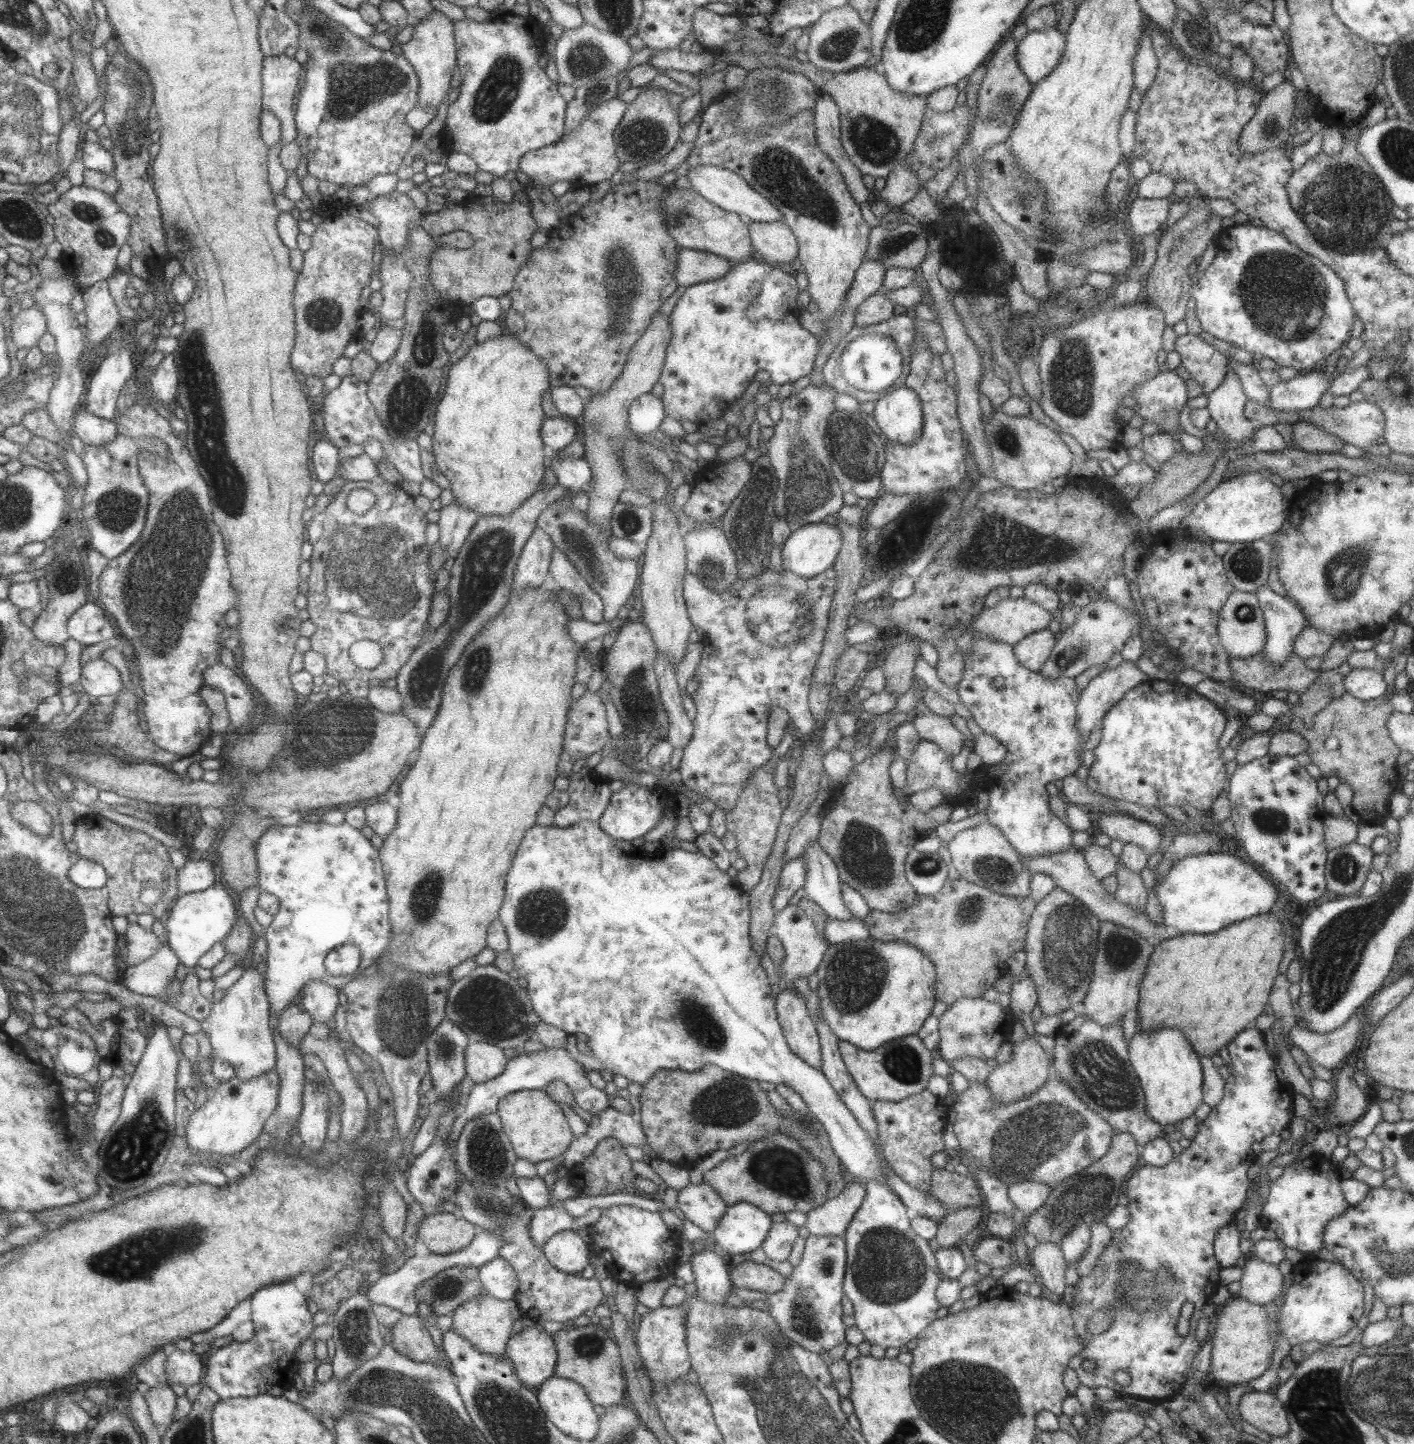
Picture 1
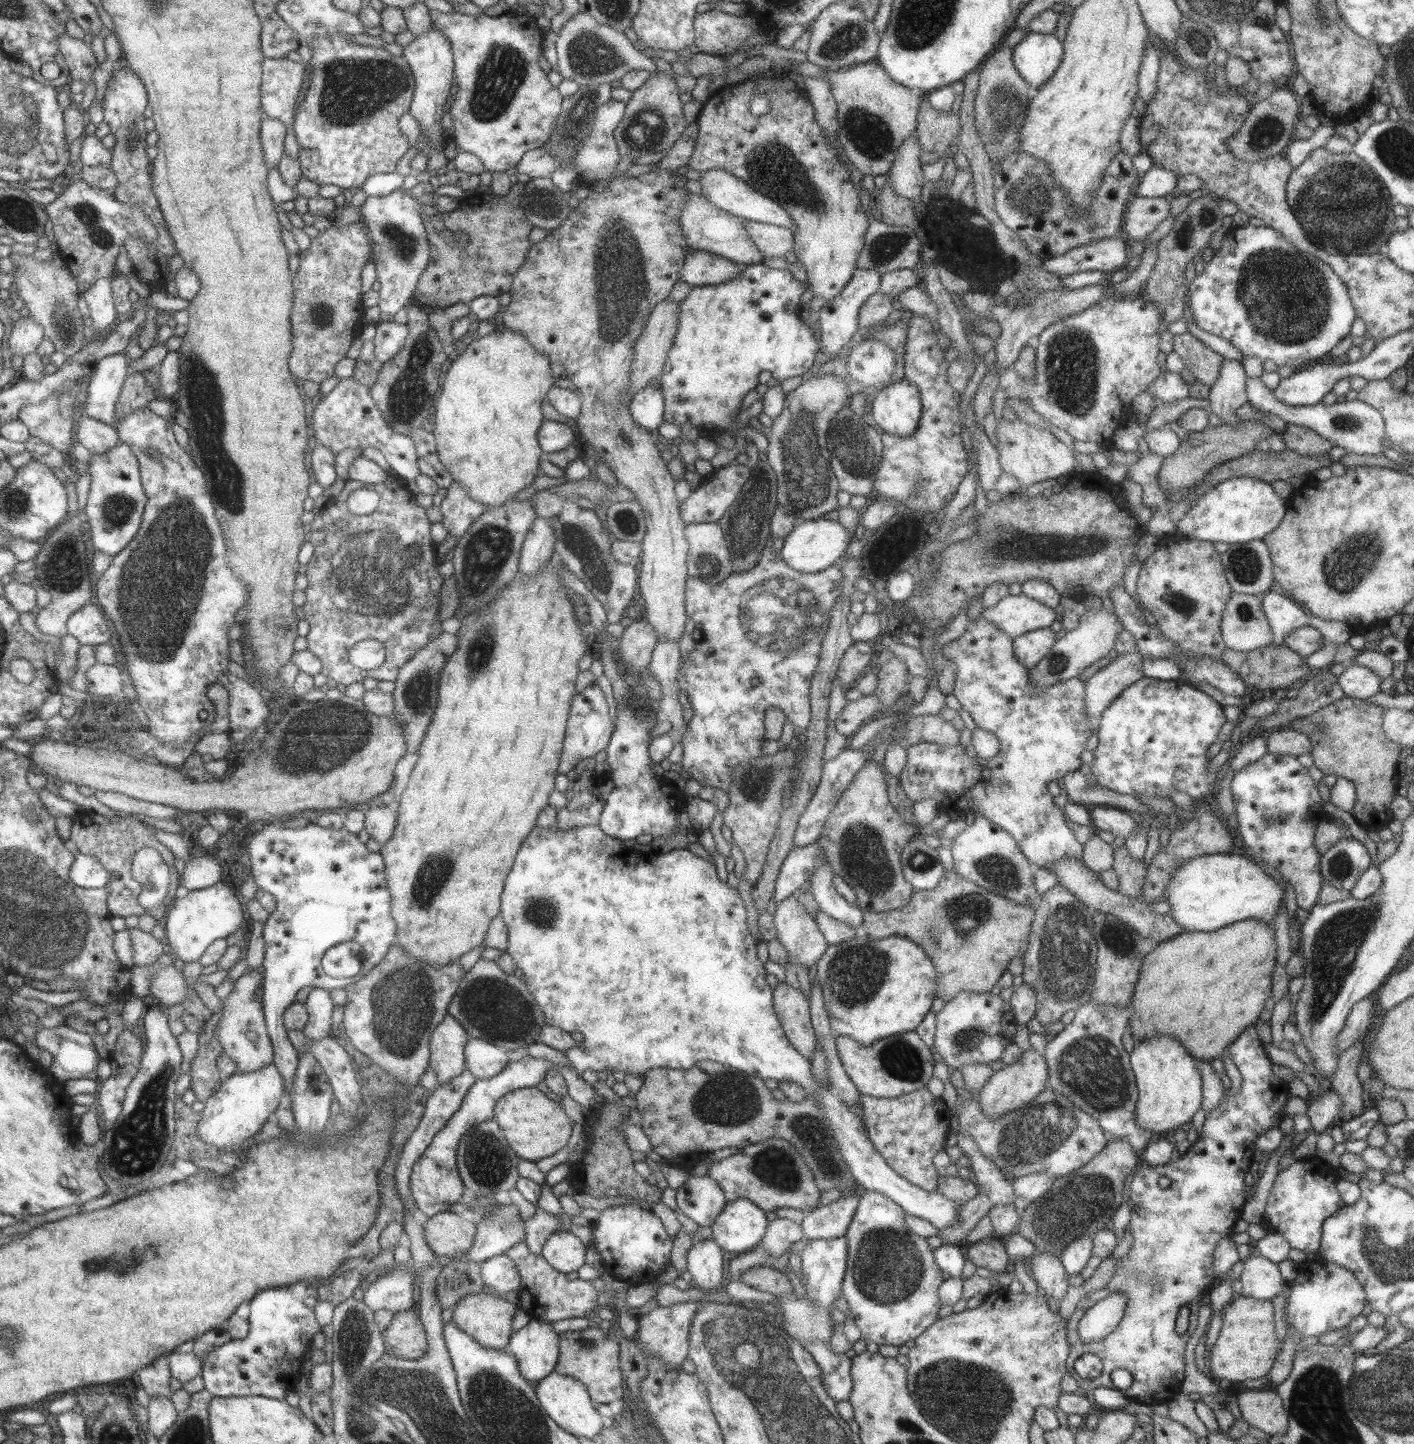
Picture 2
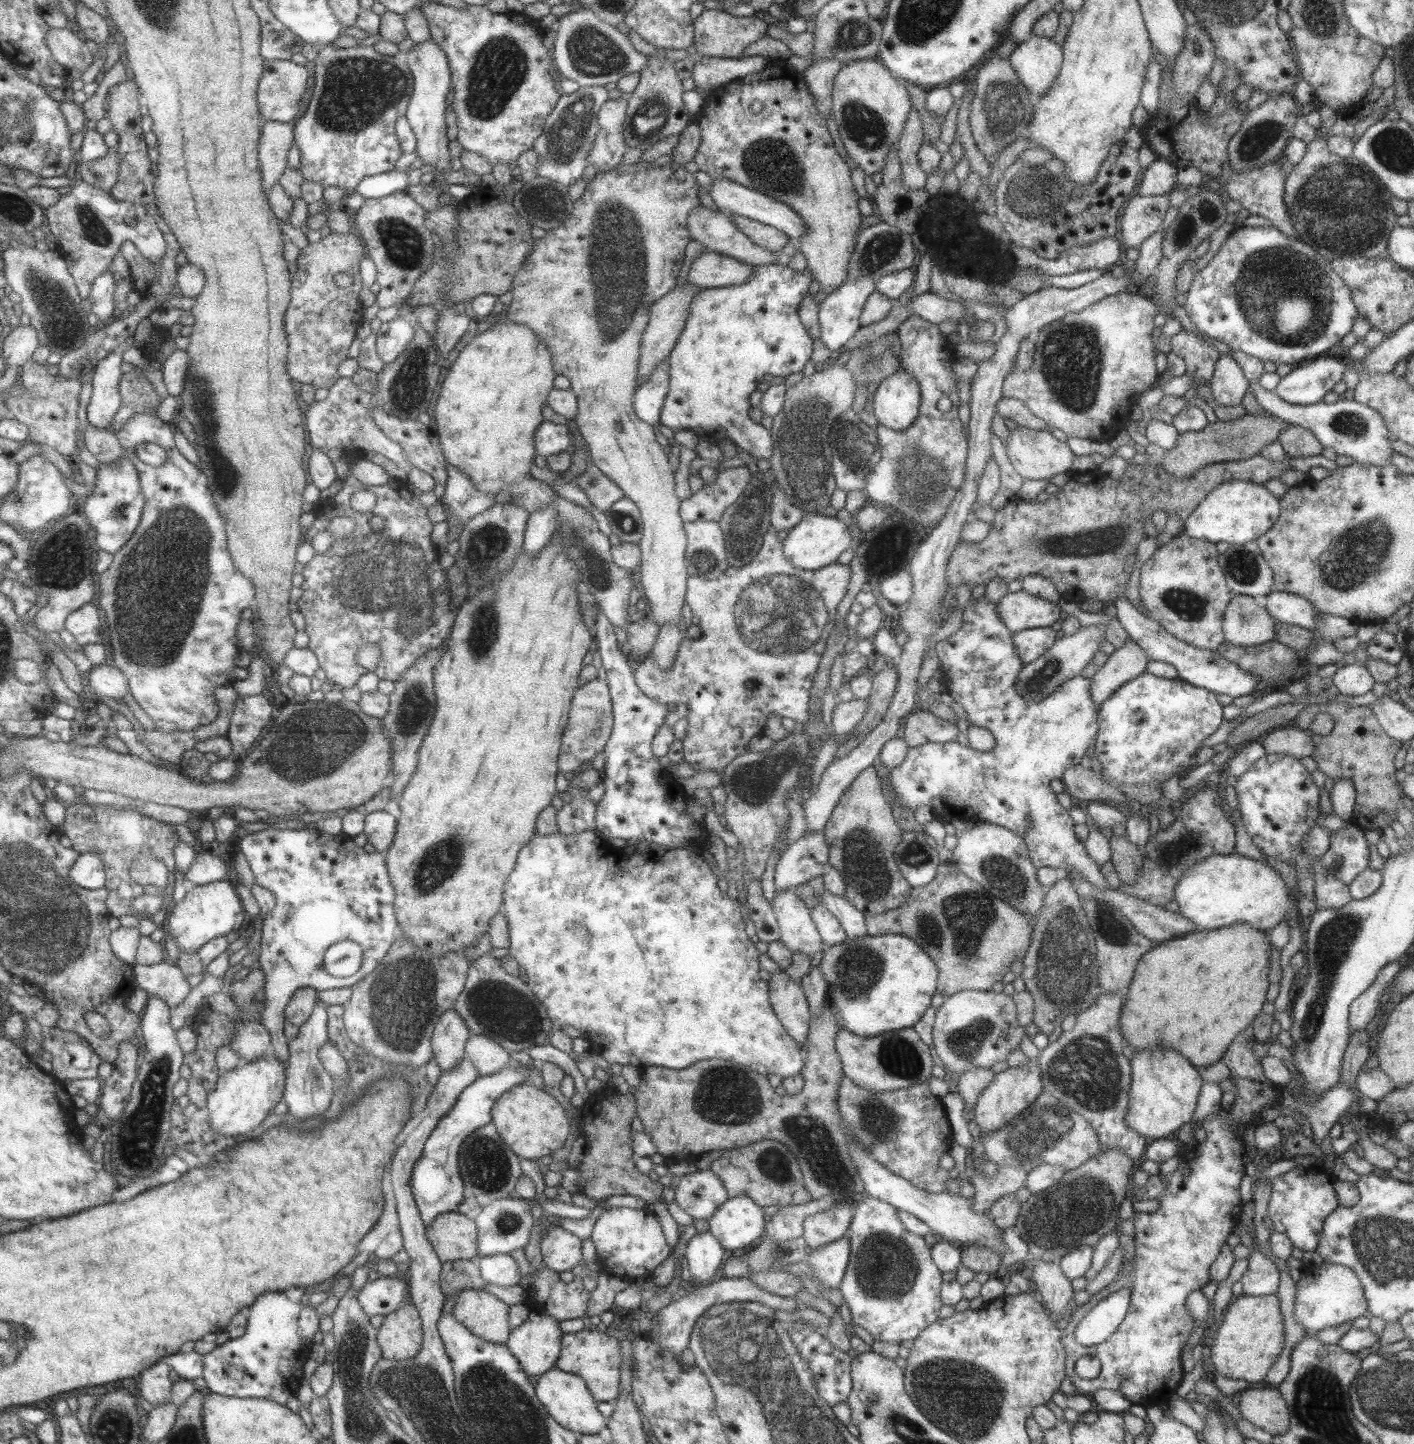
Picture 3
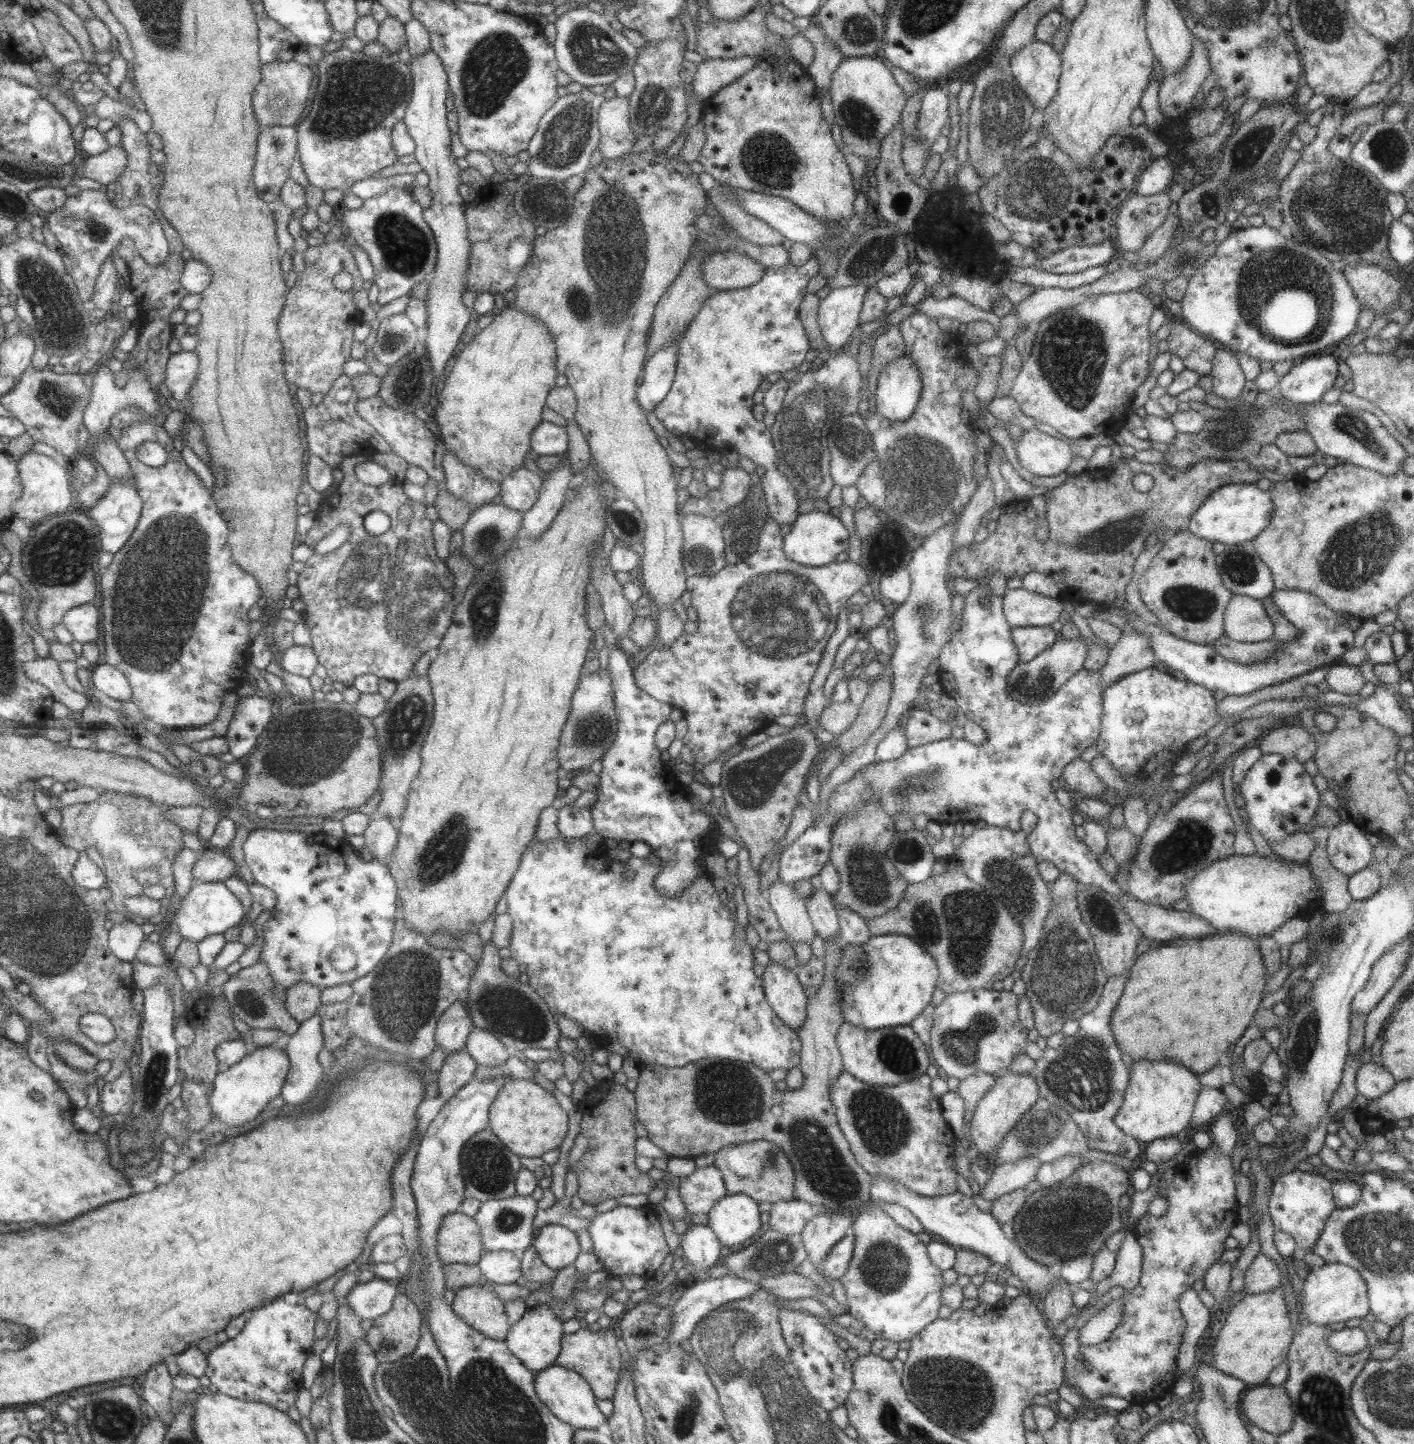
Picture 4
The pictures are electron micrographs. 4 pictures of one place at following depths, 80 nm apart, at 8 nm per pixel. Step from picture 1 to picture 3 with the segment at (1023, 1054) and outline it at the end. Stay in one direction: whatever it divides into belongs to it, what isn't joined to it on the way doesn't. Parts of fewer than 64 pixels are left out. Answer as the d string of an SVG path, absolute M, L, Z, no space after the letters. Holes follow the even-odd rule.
M1035 1059L1029 1060L1021 1068L1005 1069L995 1073L993 1080L980 1092L973 1109L973 1122L977 1124L979 1137L1005 1126L1011 1119L1023 1112L1041 1093L1040 1072Z

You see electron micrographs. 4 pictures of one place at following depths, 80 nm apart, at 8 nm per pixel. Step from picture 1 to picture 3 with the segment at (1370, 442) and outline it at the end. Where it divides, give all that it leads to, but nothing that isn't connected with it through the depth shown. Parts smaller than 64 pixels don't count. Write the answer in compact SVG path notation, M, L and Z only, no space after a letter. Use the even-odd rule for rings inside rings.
M1257 380L1251 382L1249 390L1261 409L1271 413L1275 418L1288 425L1295 425L1312 432L1319 445L1331 448L1335 455L1346 456L1355 463L1364 466L1387 467L1390 464L1393 448L1392 438L1379 413L1369 406L1355 402L1353 399L1337 399L1333 403L1325 403L1322 400L1315 404L1296 405L1281 400L1273 391L1263 390Z

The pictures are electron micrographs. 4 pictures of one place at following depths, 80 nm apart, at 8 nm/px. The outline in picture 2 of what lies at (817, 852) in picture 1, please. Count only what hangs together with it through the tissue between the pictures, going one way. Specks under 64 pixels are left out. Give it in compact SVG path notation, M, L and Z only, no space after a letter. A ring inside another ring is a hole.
M824 860L809 880L809 892L813 893L813 900L817 902L821 912L851 929L859 930L863 921L863 911L851 906L835 891L832 874L830 865Z

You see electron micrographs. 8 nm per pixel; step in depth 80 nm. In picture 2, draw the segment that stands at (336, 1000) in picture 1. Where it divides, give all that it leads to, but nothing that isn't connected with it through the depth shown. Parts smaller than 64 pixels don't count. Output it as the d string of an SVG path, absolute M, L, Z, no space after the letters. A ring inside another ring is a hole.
M314 988L306 1000L310 1012L310 1023L303 1032L307 1039L314 1043L321 1043L323 1038L332 1036L333 1031L333 1008L335 1003L330 995L330 990Z

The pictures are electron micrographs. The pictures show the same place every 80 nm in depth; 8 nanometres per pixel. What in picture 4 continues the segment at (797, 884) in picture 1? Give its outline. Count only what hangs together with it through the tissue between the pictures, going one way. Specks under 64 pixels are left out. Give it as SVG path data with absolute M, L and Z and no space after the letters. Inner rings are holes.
M987 585L980 587L973 587L967 594L964 596L964 605L962 608L962 621L958 630L953 633L952 637L945 643L945 646L941 648L941 652L937 658L939 662L937 674L938 674L938 684L941 686L941 692L948 697L952 698L957 704L958 708L961 709L966 715L967 720L975 722L984 730L984 741L982 743L969 743L964 741L931 741L919 746L907 747L905 752L894 758L893 760L886 761L873 761L869 764L866 764L863 768L857 770L853 773L853 776L849 780L839 783L833 789L833 792L828 796L826 807L821 813L820 817L817 817L812 825L806 828L806 830L798 836L797 839L793 840L791 844L787 845L777 858L779 863L778 869L778 879L781 879L783 882L789 882L793 884L796 880L809 879L810 876L818 874L821 870L821 867L829 860L830 853L830 836L831 831L833 830L835 821L842 814L853 814L858 810L860 804L864 802L870 802L870 800L876 800L880 807L883 809L883 812L887 816L893 816L895 812L900 812L906 816L911 817L912 819L917 814L927 814L930 820L935 821L936 823L955 823L960 821L961 823L975 822L977 820L983 820L988 826L995 826L1001 828L1007 828L1007 830L1012 830L1013 832L1018 831L1019 828L1019 816L1023 810L1030 810L1036 816L1037 821L1035 827L1026 835L1026 841L1029 845L1029 850L1032 852L1034 859L1039 862L1046 860L1047 862L1052 862L1060 872L1066 872L1070 874L1078 883L1083 885L1097 885L1103 892L1109 893L1110 896L1113 896L1115 899L1121 896L1127 896L1123 894L1119 885L1114 881L1112 876L1109 876L1105 870L1101 868L1101 865L1097 862L1096 854L1090 851L1090 848L1081 841L1077 841L1075 838L1075 832L1073 831L1076 826L1072 821L1072 810L1065 809L1062 805L1059 804L1057 799L1055 799L1055 793L1051 787L1051 780L1060 780L1062 776L1063 767L1074 758L1080 756L1080 754L1087 748L1087 745L1095 742L1098 734L1100 733L1100 722L1102 715L1102 698L1101 698L1101 685L1100 685L1100 669L1097 670L1087 670L1085 667L1079 669L1075 674L1072 674L1067 680L1066 683L1059 688L1057 693L1054 696L1049 697L1044 702L1041 702L1038 706L1033 705L1022 705L1017 703L1009 694L1009 689L1006 684L1006 674L1016 665L1018 661L1018 652L1016 646L1013 644L1010 630L1011 627L1007 624L1006 618L1004 617L1002 611L1002 596L997 596L993 594L991 589ZM981 597L987 598L989 604L987 607L981 607L978 603L978 599Z

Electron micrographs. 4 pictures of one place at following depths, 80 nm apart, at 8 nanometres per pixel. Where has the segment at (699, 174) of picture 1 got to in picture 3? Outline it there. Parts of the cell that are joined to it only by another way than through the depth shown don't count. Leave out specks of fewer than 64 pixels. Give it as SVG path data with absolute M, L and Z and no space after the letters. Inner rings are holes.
M712 177L711 179L713 185L709 189L709 195L717 208L719 208L718 211L739 214L739 216L743 216L749 220L755 220L755 222L776 228L794 243L799 241L804 235L803 220L799 220L797 212L791 210L792 208L788 204L771 198L771 196L765 196L762 192L751 190L751 188L747 188L742 184L737 184L733 180Z

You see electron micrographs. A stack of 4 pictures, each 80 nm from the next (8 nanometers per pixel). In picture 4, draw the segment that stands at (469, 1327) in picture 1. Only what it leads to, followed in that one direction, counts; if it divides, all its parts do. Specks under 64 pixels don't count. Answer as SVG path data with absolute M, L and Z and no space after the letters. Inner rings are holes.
M471 1285L456 1291L450 1307L477 1332L493 1340L504 1340L510 1325L507 1324L503 1303L489 1285Z

